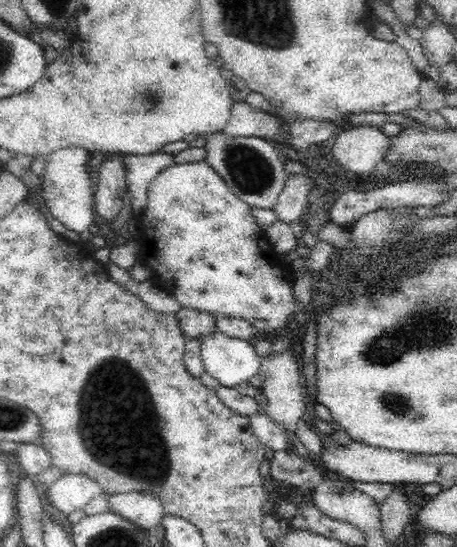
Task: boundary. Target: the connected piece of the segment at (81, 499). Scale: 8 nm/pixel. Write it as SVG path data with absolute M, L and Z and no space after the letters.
M78 474L62 475L48 488L44 502L68 516L75 510L82 510L93 498L102 493L100 485L87 476Z

